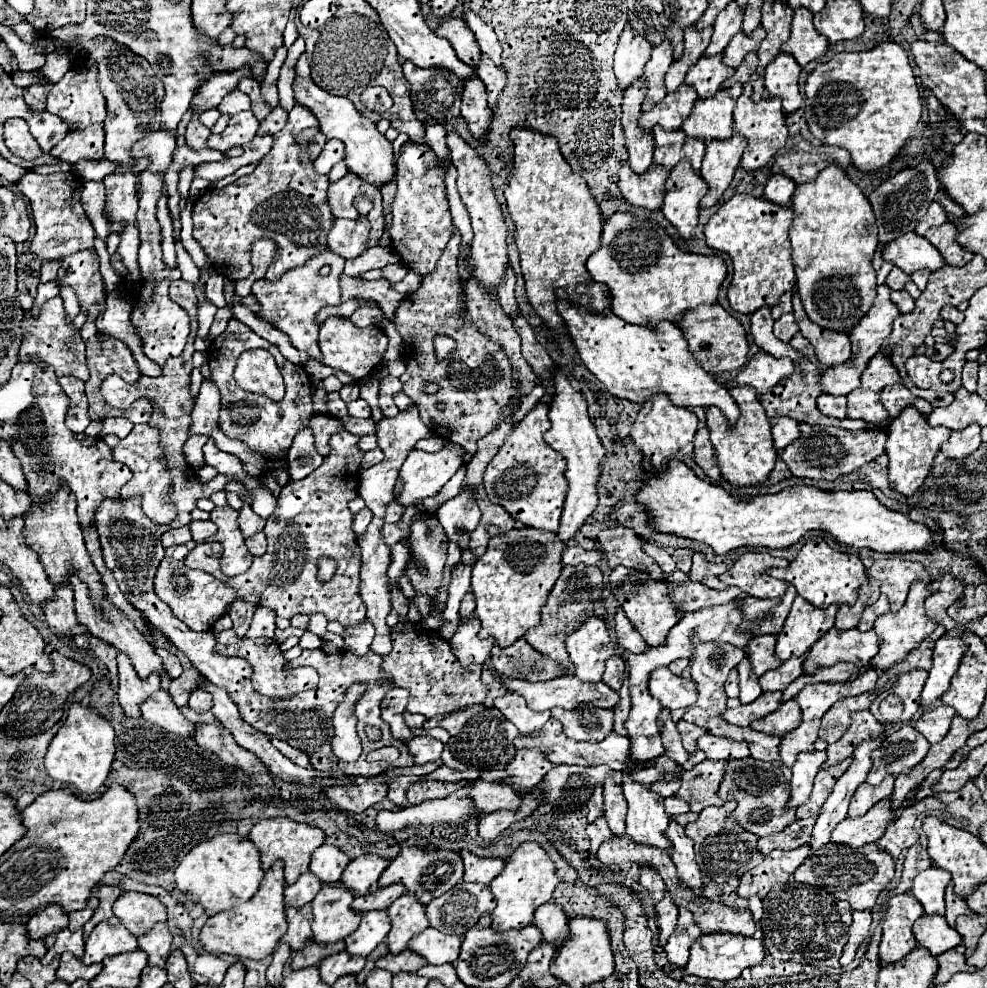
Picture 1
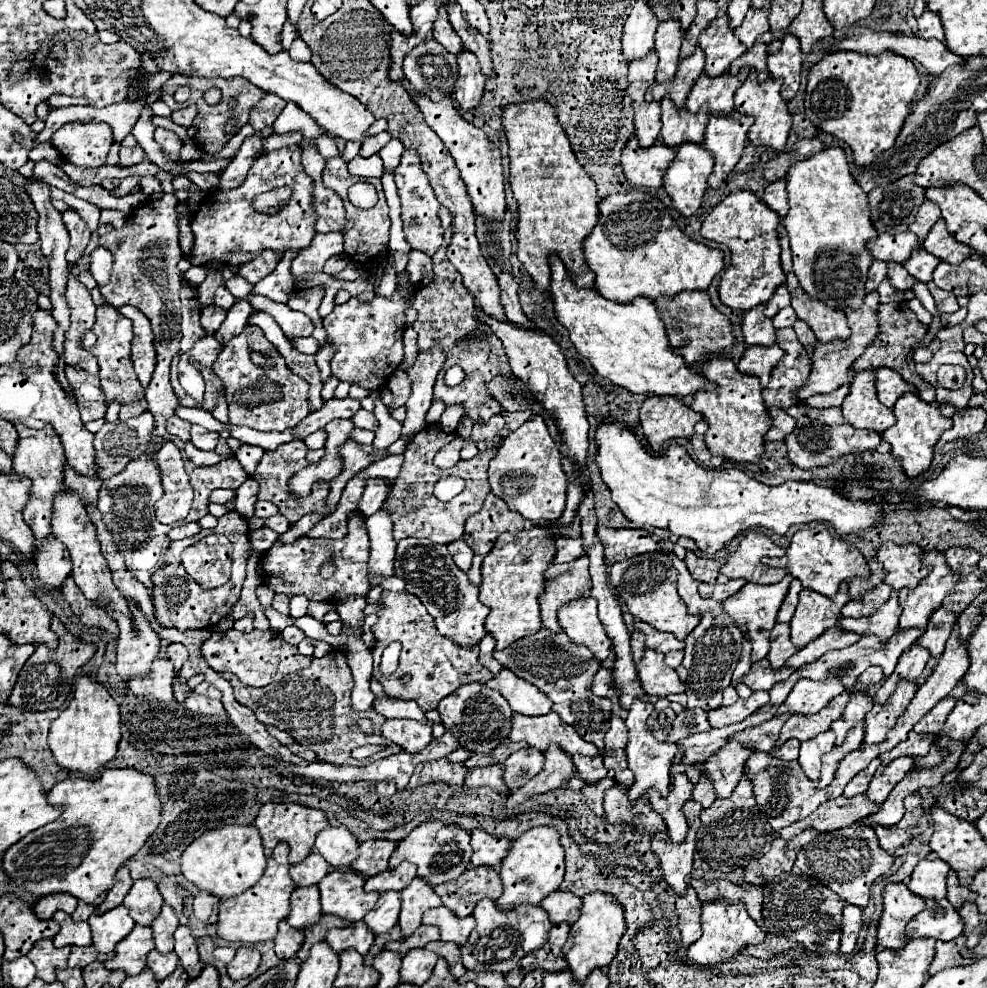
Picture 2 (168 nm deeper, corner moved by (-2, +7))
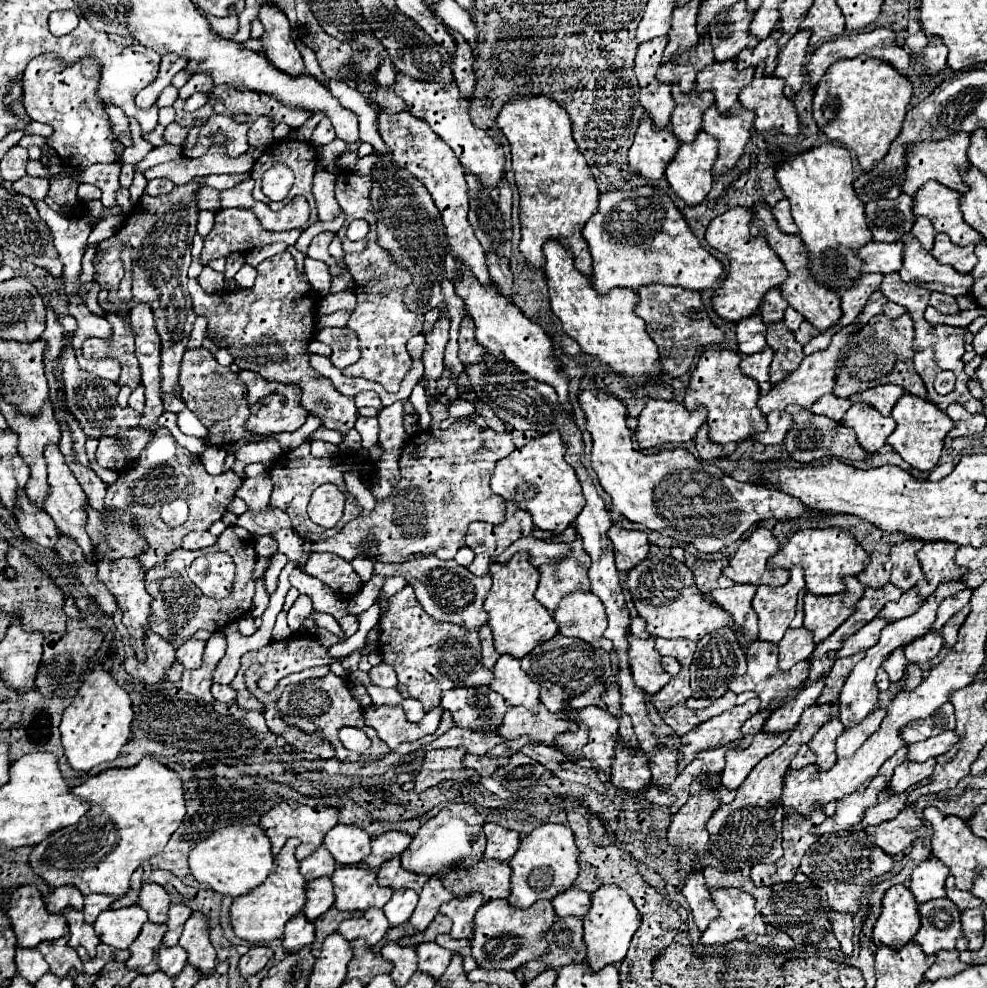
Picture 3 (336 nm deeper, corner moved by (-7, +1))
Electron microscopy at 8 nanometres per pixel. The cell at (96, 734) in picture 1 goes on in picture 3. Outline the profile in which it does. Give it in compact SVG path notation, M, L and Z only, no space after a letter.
M96 665L80 685L76 697L62 715L62 745L72 769L90 771L100 763L114 761L122 745L130 739L132 723L130 695L116 683L116 679L102 665Z

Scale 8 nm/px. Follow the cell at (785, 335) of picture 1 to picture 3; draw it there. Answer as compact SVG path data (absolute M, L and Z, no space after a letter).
M792 307L786 309L786 313L784 313L784 323L786 323L786 327L788 327L790 331L796 331L802 321L804 321L804 317L802 317L796 309L792 309Z

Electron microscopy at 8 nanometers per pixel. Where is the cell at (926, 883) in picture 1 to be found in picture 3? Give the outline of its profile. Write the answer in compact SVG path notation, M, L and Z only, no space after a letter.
M934 857L922 861L912 871L912 877L910 877L910 891L916 899L916 903L946 897L944 881L948 875L950 875L950 871L942 861L934 859Z

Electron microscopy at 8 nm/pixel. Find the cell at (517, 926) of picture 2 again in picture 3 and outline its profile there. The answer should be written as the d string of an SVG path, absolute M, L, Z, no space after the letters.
M506 899L484 903L476 913L476 933L472 937L472 957L484 969L514 971L522 961L532 961L544 953L544 933L552 927L556 913L550 901L536 901L528 909L514 909Z

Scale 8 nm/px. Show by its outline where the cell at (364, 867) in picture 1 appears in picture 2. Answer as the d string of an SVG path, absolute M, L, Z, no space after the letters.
M385 839L365 841L359 845L359 857L355 859L355 863L351 863L351 869L363 877L379 875L387 869L387 861L395 851L395 847L397 847L395 841Z

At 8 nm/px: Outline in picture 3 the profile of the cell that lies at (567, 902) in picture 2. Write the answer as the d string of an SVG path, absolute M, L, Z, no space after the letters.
M568 889L560 895L556 895L552 899L554 911L560 917L568 917L568 915L580 915L584 917L584 913L588 913L590 909L590 895L584 893L582 889Z

